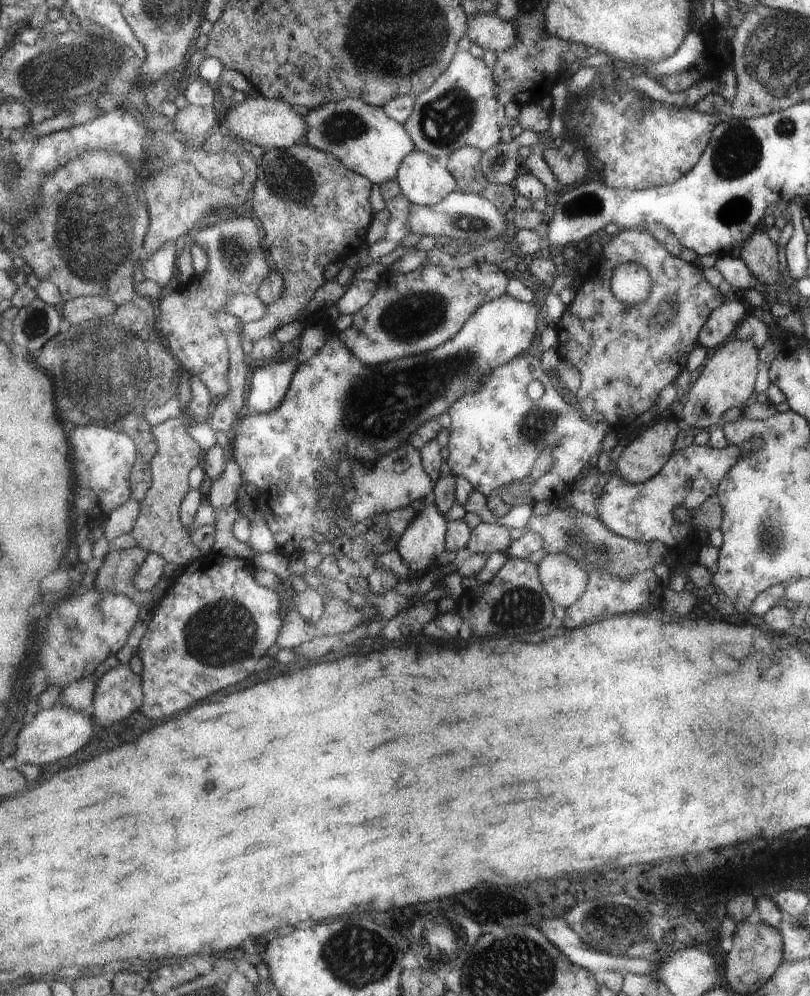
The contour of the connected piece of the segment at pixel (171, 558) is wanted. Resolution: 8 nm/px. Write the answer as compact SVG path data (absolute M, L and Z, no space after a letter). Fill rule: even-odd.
M192 374L189 393L191 398L184 411L181 410L177 417L169 418L162 424L154 426L158 454L155 454L152 461L152 486L147 492L147 497L139 501L141 512L139 512L139 518L131 532L137 543L141 544L145 550L158 553L165 558L167 563L175 563L180 566L201 561L205 555L205 552L197 550L191 544L189 533L183 528L181 511L183 500L191 490L189 489L189 474L201 462L206 453L199 446L199 442L187 433L187 428L209 423L213 409L209 390L201 376Z

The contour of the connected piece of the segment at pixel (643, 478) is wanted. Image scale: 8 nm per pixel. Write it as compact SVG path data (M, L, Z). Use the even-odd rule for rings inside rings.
M667 420L641 431L623 449L617 460L615 474L619 474L629 484L647 482L657 476L671 463L681 427L680 422Z

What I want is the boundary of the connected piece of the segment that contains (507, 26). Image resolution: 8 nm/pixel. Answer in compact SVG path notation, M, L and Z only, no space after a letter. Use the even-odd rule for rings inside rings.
M493 13L470 16L467 37L471 43L495 53L499 50L513 48L519 40L517 28L511 22L507 22Z

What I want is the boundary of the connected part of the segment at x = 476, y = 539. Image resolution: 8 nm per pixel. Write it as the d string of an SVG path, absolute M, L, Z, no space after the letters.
M480 523L472 530L472 536L467 547L452 558L462 564L471 556L483 552L501 552L501 554L505 555L509 550L509 546L520 535L522 535L522 532L517 532L515 529L511 530L507 526L499 526L499 524L494 523Z

